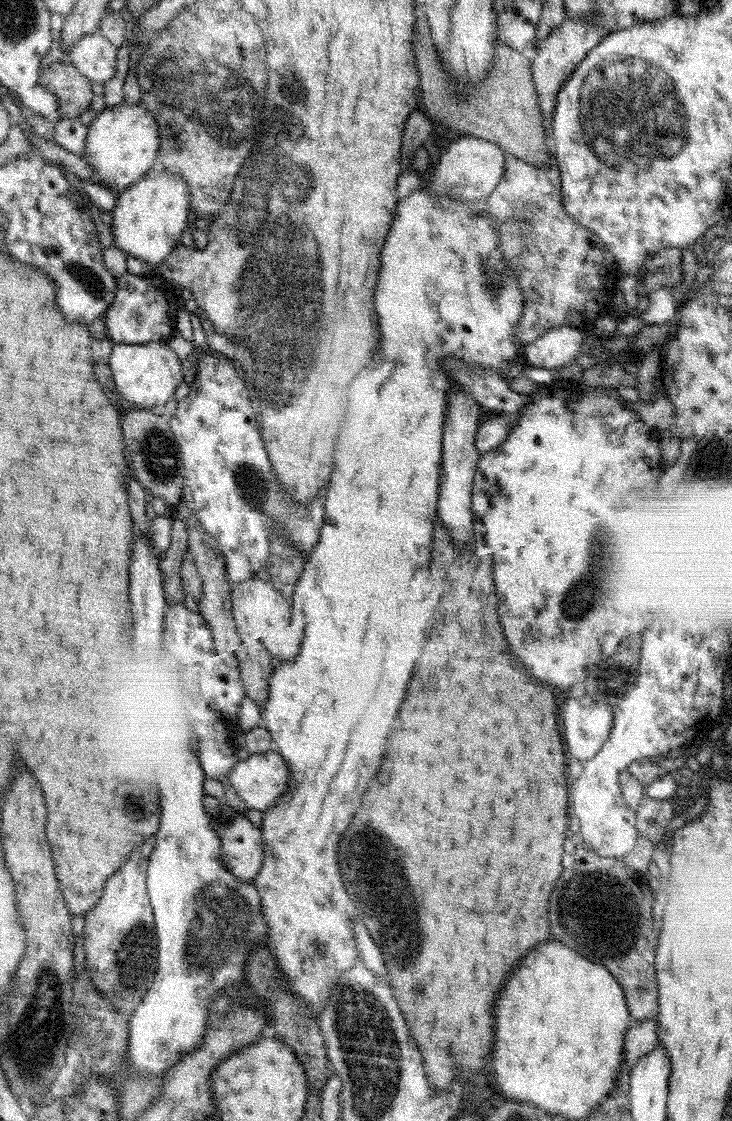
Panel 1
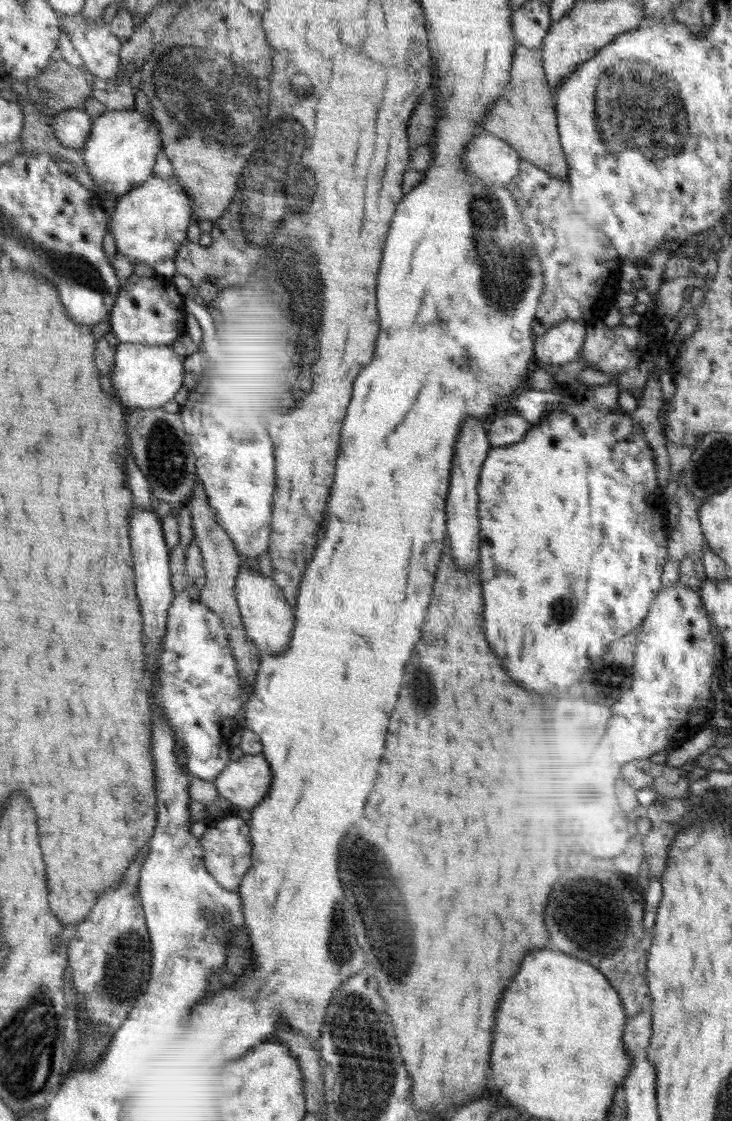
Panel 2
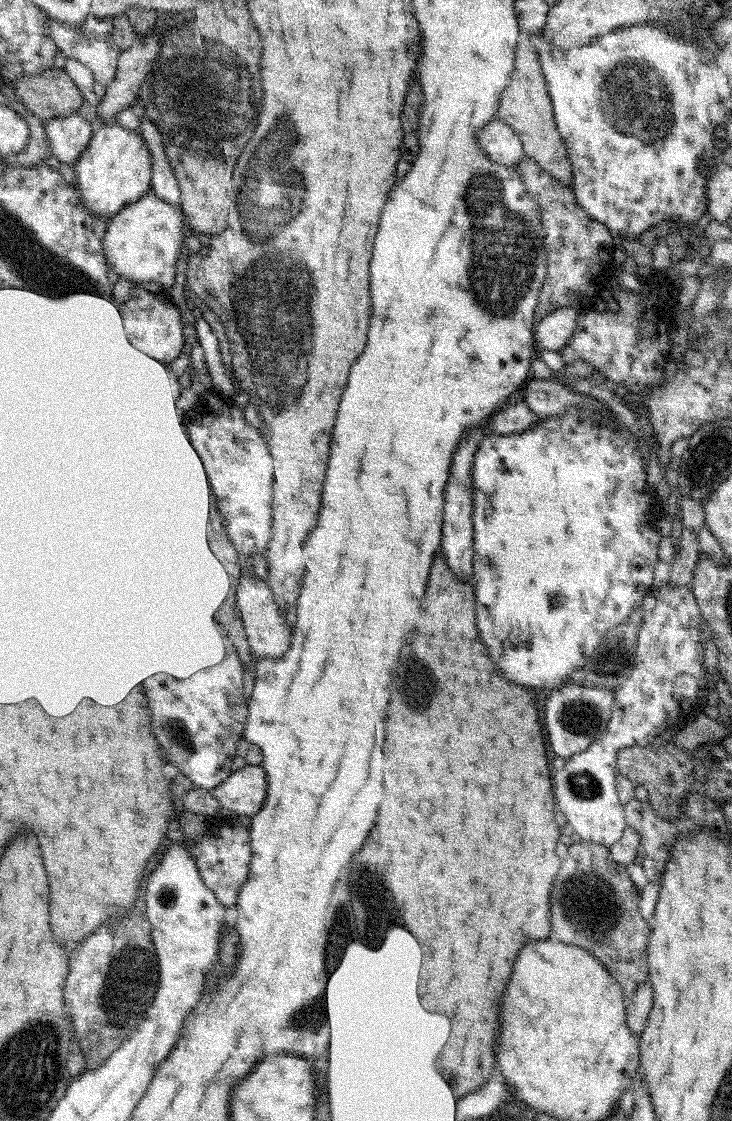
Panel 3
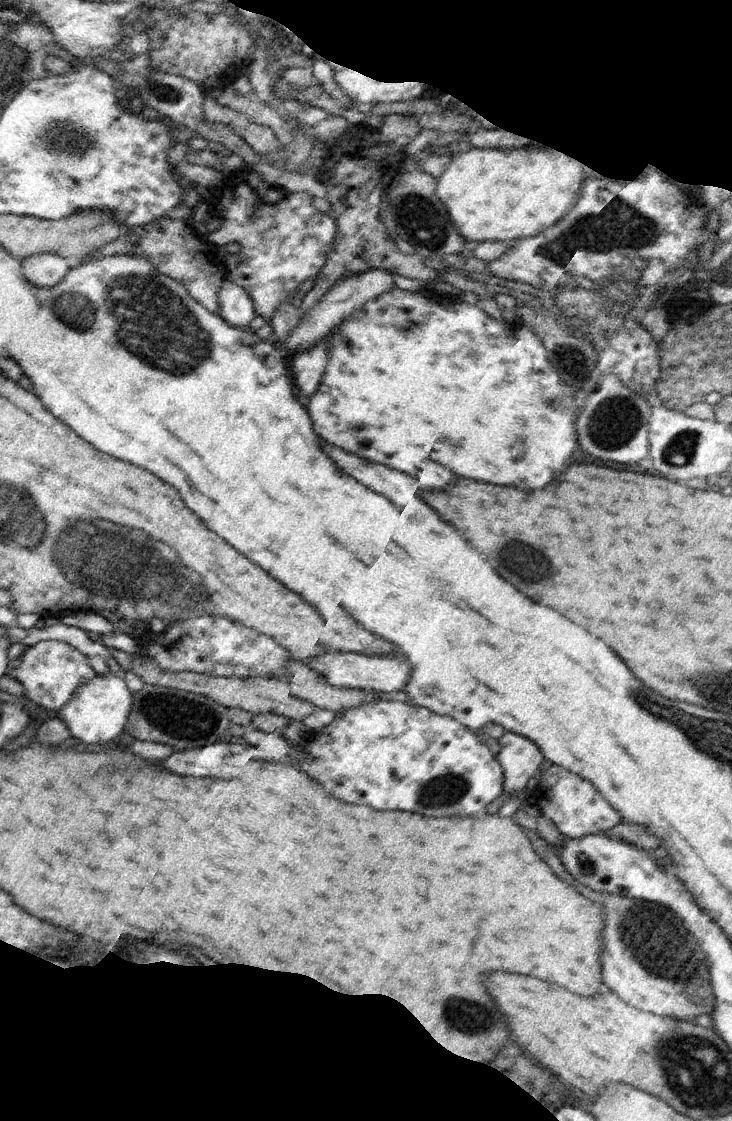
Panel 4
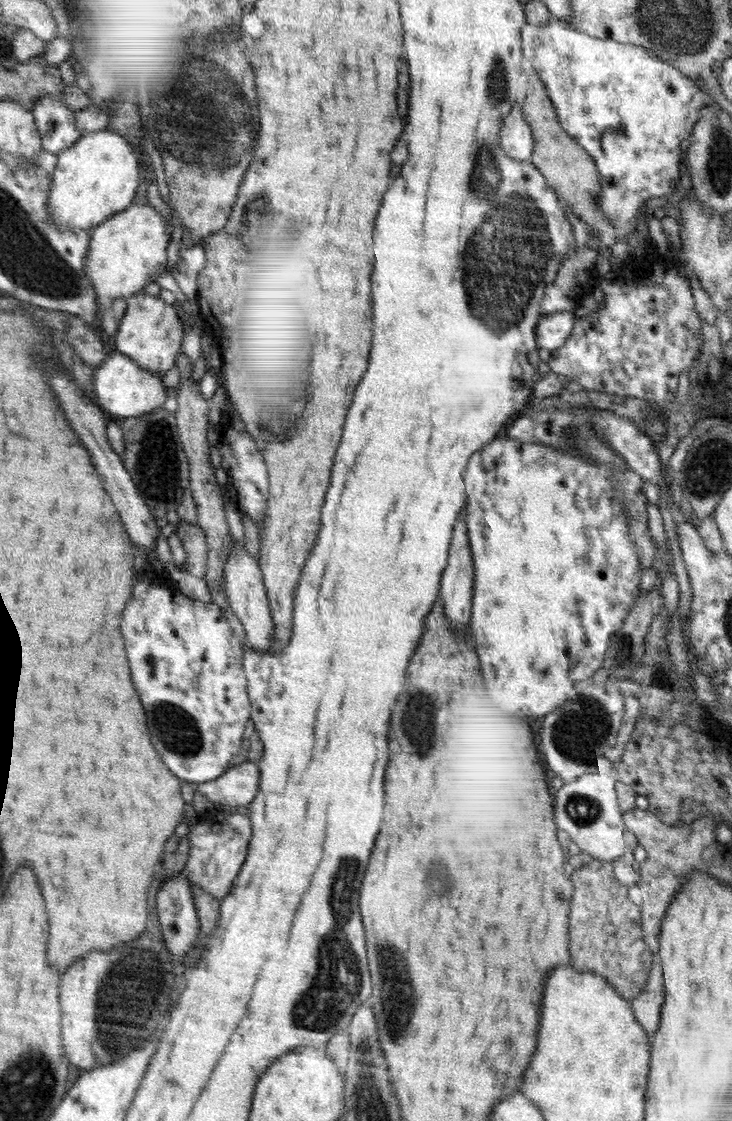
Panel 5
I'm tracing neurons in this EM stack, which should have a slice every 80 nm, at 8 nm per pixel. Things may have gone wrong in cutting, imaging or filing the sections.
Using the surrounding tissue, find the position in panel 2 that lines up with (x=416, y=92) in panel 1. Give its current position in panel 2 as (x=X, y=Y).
(x=424, y=89)

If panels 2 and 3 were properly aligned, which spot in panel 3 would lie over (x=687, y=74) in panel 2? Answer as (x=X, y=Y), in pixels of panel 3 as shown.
(x=684, y=63)

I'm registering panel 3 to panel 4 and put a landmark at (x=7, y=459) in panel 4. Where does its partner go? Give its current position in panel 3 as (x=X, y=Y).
(x=320, y=182)

